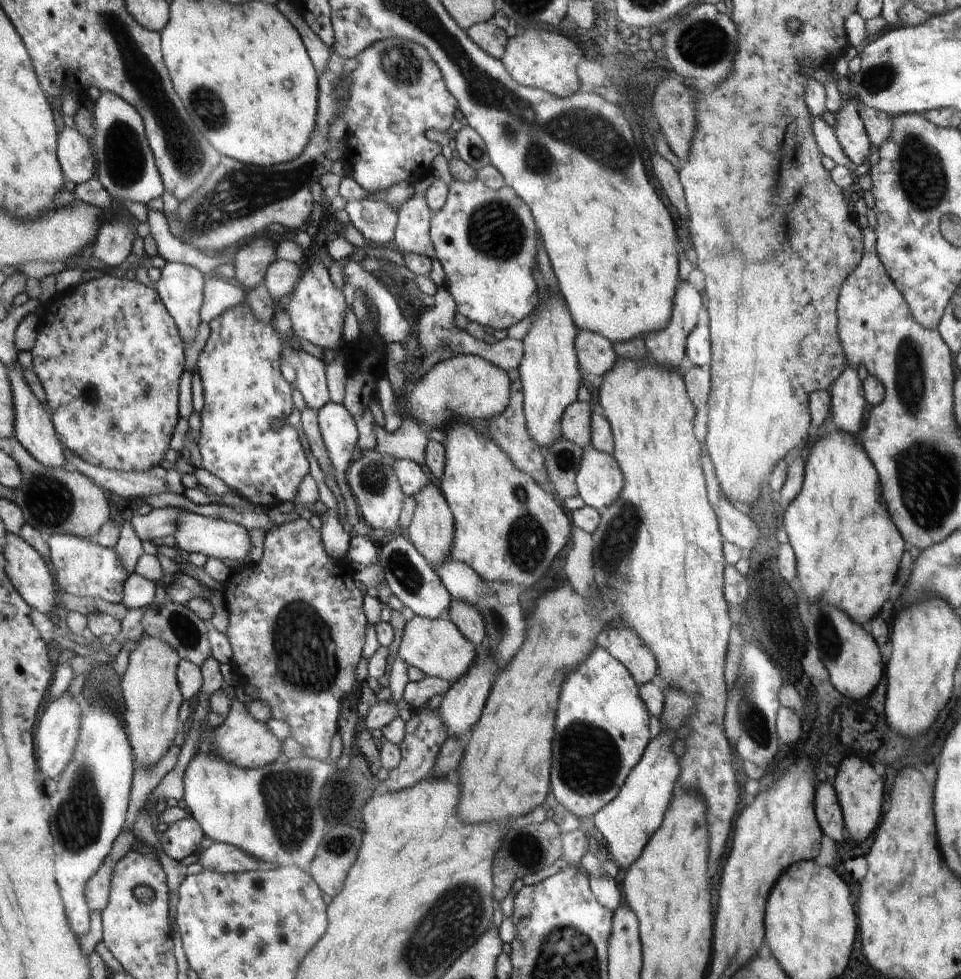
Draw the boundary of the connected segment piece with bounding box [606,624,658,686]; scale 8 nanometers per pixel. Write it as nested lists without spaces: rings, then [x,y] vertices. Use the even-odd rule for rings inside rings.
[[[622,624],[610,629],[607,634],[610,645],[606,650],[631,671],[632,678],[635,678],[640,686],[650,682],[658,666],[654,654],[646,644],[636,638],[634,632],[622,628]]]

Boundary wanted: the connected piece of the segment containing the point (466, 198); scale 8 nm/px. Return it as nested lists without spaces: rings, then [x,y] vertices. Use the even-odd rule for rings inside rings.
[[[476,179],[472,182],[452,181],[444,206],[431,221],[431,241],[435,245],[436,257],[445,272],[444,286],[455,299],[459,311],[481,326],[504,330],[528,316],[536,306],[536,282],[532,278],[536,254],[536,226],[530,207],[508,185],[500,190],[485,187]]]

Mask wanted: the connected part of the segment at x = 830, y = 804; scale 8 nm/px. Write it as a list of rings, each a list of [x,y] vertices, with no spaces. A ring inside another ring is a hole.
[[[820,782],[815,794],[815,813],[823,834],[834,842],[842,842],[847,838],[847,830],[840,804],[833,785]]]

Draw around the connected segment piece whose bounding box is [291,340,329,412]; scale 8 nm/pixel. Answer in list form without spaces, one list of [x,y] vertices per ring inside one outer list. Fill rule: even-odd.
[[[296,340],[295,349],[299,353],[298,358],[291,361],[296,372],[294,384],[302,394],[306,406],[318,412],[329,401],[326,374],[324,373],[327,361],[302,351],[296,344]]]

